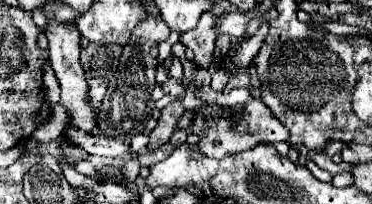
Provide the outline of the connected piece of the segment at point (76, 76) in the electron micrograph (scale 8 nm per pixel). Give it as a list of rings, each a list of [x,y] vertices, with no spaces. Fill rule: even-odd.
[[[49,18],[47,20],[47,40],[49,40],[49,60],[51,60],[51,66],[55,70],[55,76],[61,84],[61,102],[65,104],[67,112],[71,114],[71,122],[73,126],[85,130],[85,132],[93,132],[93,112],[91,108],[87,106],[87,82],[85,82],[85,72],[79,64],[79,54],[81,54],[81,46],[79,46],[79,40],[81,40],[81,34],[75,26],[75,22],[59,22],[59,20],[53,20]]]

